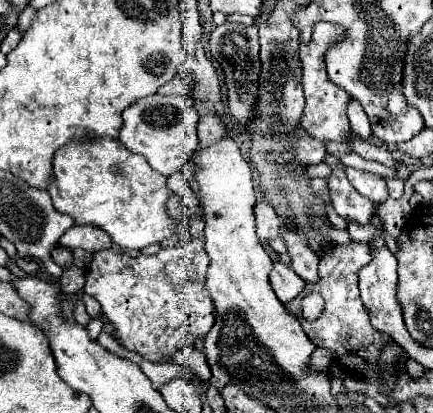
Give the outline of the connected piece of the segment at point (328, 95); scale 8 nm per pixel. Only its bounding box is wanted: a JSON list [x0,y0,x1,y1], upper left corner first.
[300,23,350,143]

